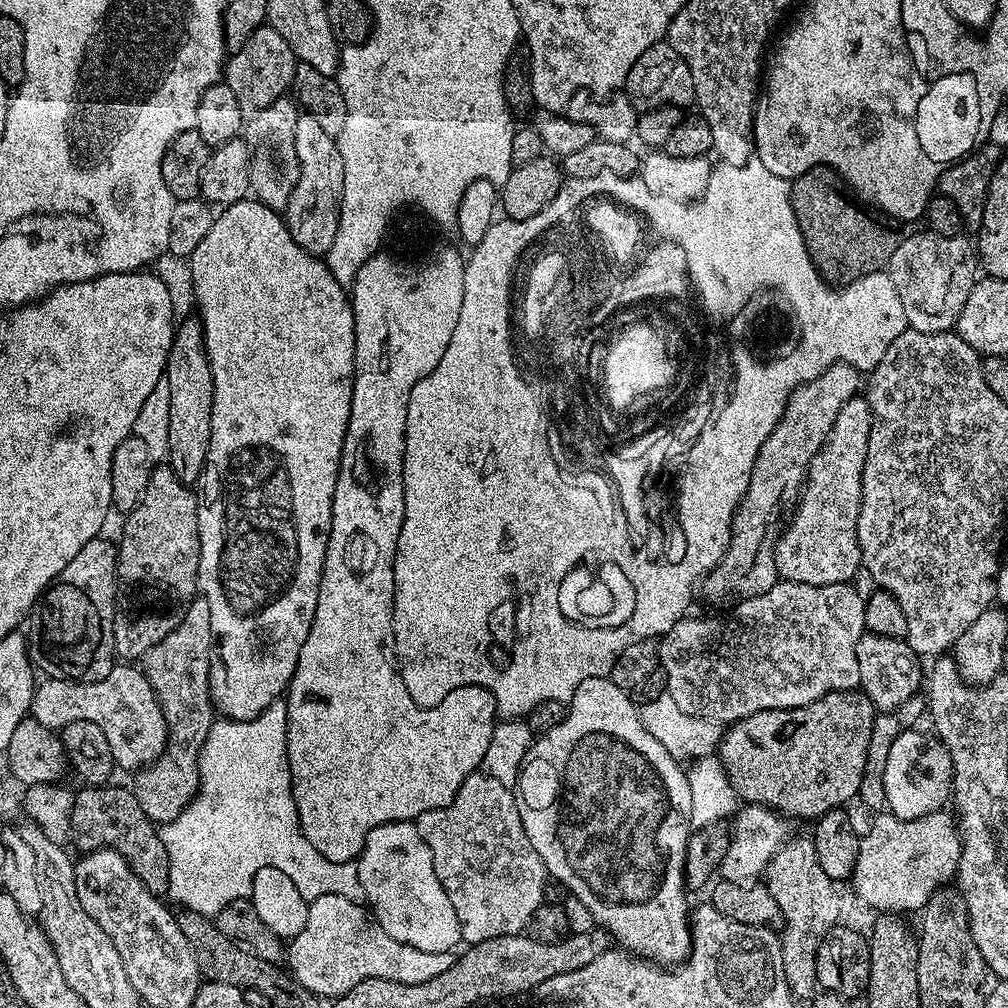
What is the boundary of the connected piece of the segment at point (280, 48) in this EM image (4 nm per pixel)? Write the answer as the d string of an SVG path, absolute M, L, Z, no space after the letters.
M261 26L254 30L254 34L250 34L250 38L241 48L235 49L227 57L222 80L228 84L230 90L234 90L243 111L251 114L259 108L270 106L270 102L281 99L291 89L297 63L286 38L282 38L278 30Z

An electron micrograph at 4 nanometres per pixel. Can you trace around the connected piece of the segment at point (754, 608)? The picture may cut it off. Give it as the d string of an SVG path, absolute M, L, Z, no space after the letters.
M780 580L774 586L770 586L770 590L766 590L766 594L758 594L749 600L739 601L733 607L736 609L729 616L722 617L721 620L716 616L695 616L695 614L680 620L665 636L659 637L660 667L666 670L666 678L668 679L668 691L666 695L674 698L674 703L685 714L710 718L727 726L735 720L741 720L750 714L754 714L758 710L797 708L798 706L806 706L810 702L814 702L831 692L851 692L859 689L861 685L856 650L858 649L859 640L866 633L864 626L865 597L863 595L859 596L852 587L851 583L810 586L809 584L795 584L789 580Z

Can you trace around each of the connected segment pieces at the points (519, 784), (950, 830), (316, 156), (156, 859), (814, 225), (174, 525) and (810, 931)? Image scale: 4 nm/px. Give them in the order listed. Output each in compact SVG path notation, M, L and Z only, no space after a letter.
M609 677L586 678L586 682L582 682L582 686L578 686L578 690L574 690L567 708L568 713L549 732L544 732L541 736L539 733L533 739L530 750L522 762L520 777L517 778L514 785L518 814L524 816L528 836L532 836L532 845L535 848L540 848L542 862L548 864L549 877L553 881L557 880L558 883L565 884L571 895L578 897L586 906L590 906L590 914L594 914L597 925L605 928L611 939L621 949L661 966L679 965L687 960L688 954L692 950L690 903L688 904L687 896L689 893L686 891L684 883L684 859L688 849L692 818L687 771L682 767L681 761L666 754L666 746L662 746L662 742L657 742L654 734L650 734L650 730L646 730L646 726L642 726L640 709L632 700L631 695L623 692L618 686L614 686L614 682Z
M951 811L931 812L917 820L877 815L860 837L858 862L850 877L856 892L880 914L919 913L943 880L951 881L960 865L962 833Z
M307 114L296 117L294 151L300 159L300 177L286 209L286 223L298 246L313 254L326 254L334 246L334 234L340 222L340 196L344 178L342 158L333 136Z
M84 786L81 792L75 793L72 801L72 840L80 847L81 853L94 852L98 848L109 848L122 858L134 870L134 874L147 888L158 897L163 897L168 891L170 882L170 862L166 854L166 846L162 846L160 833L157 825L153 824L152 819L142 810L138 798L127 787L112 788L113 786Z
M827 166L806 170L806 174L797 176L791 181L791 185L794 218L800 224L800 233L808 251L808 259L814 262L814 266L825 281L833 286L852 284L855 280L861 280L866 274L887 269L894 250L898 250L901 242L921 231L920 220L902 221L895 218L884 219L885 221L875 220L866 209L859 208L850 197L840 193L842 190L845 191L846 185L838 173Z
M167 466L153 467L152 477L150 478L150 486L146 486L146 494L142 499L140 499L139 506L137 506L137 508L135 508L135 510L132 512L127 513L125 520L128 521L126 521L124 524L124 537L122 537L121 540L118 540L118 551L116 553L116 579L119 581L119 583L116 585L116 611L118 614L114 618L114 646L116 647L116 656L119 657L121 661L139 661L150 650L150 646L158 646L158 642L162 642L162 638L166 638L166 634L170 634L170 630L174 630L174 626L178 626L178 622L180 621L180 617L183 616L185 608L187 608L188 605L191 604L198 595L198 581L200 578L200 535L198 534L198 506L200 505L200 501L198 499L197 493L192 491L193 489L189 487L189 485L182 483L180 479L177 478L175 474L173 474L171 468Z
M811 835L796 836L785 840L784 845L774 854L768 864L766 887L778 902L780 920L784 932L779 933L782 950L782 966L788 989L797 998L811 997L817 991L816 951L824 935L837 927L840 920L840 892L837 881L822 870L818 862L816 841Z

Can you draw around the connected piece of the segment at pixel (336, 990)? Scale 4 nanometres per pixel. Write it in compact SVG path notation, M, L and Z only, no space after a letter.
M322 894L309 903L306 926L287 945L286 960L287 956L287 971L303 988L321 998L346 994L366 978L386 978L407 984L430 982L442 970L450 970L454 959L451 951L427 953L395 941L366 915L363 903L338 894Z

